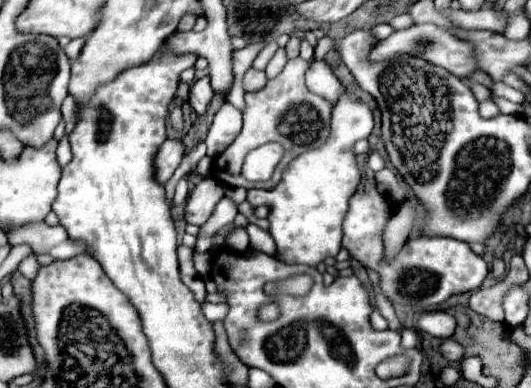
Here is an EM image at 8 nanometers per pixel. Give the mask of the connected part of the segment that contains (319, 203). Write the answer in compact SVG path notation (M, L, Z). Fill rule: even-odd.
M343 92L333 106L329 140L321 148L305 152L293 160L273 190L249 190L247 200L253 206L269 208L267 220L271 224L271 236L277 244L281 262L317 266L327 256L337 256L341 250L341 224L349 208L349 198L355 194L361 180L351 146L361 138L361 134L369 136L371 130L373 114L369 106L363 106Z

